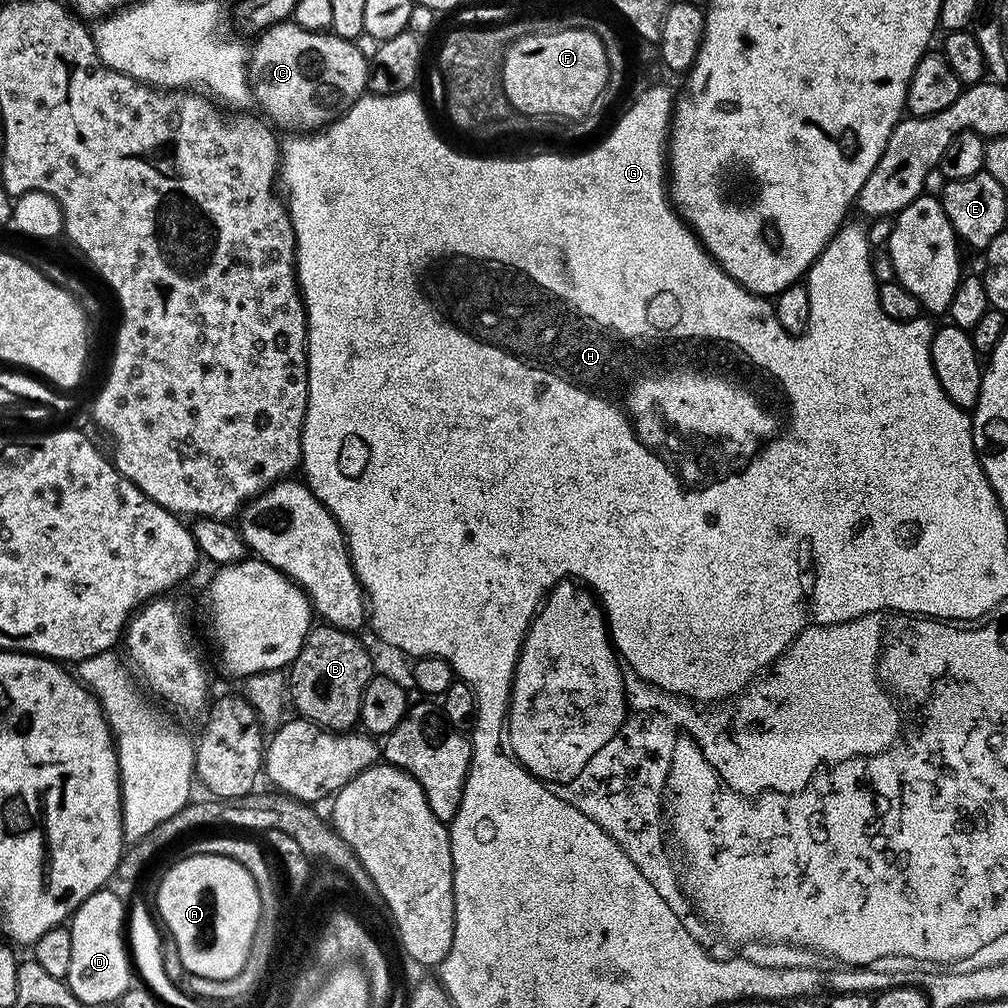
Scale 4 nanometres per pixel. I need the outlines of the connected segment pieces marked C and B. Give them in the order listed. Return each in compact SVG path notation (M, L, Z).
M291 20L259 33L249 53L249 83L253 99L277 129L310 134L348 112L367 91L369 59L351 40L330 33L302 30Z
M321 623L309 632L298 658L290 666L290 700L296 703L301 717L311 720L320 728L330 732L344 734L351 724L355 725L360 718L362 694L374 675L372 656L368 648L359 640L359 635L345 632L343 628L334 628L330 624Z

